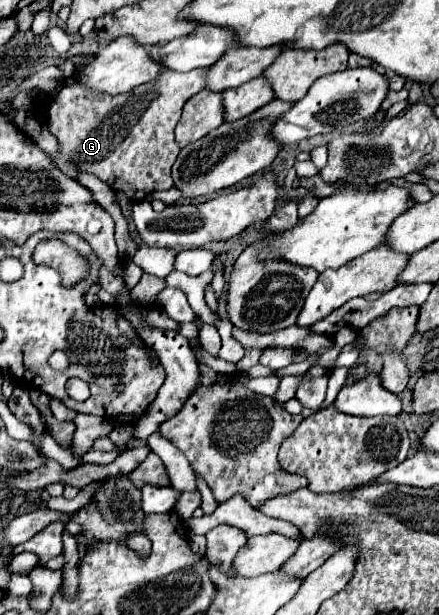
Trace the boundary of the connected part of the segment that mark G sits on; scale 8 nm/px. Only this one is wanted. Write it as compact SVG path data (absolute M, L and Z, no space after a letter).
M195 69L189 73L159 71L157 79L143 83L123 95L95 95L79 85L63 87L51 107L47 129L59 141L59 153L49 155L53 165L59 167L69 179L77 181L79 173L93 173L103 183L107 183L115 193L125 193L129 201L143 201L153 191L165 191L173 187L171 167L179 155L179 145L173 139L173 129L181 117L181 109L187 99L205 87L205 69Z

